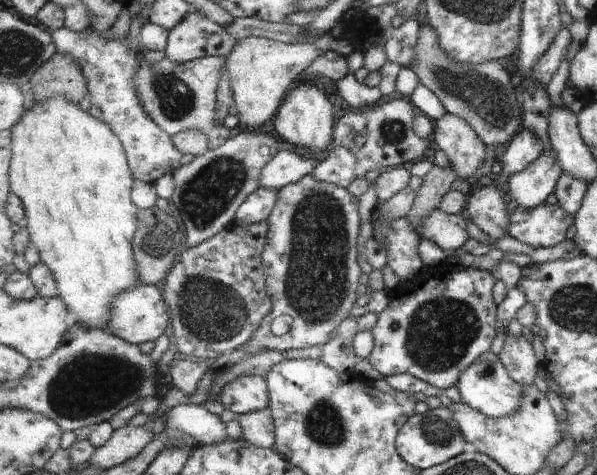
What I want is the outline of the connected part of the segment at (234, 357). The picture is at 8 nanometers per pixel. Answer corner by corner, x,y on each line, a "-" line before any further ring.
303,176
297,183
289,184
279,190
279,201
268,222
270,233
266,253
262,260
266,267
267,294
270,295
273,309
254,337
249,340
246,348
233,350
223,354
209,368
205,378
199,382
197,392
191,398
191,405
201,405
209,401
211,386
215,378
229,370
231,366
239,365
245,358
259,354
263,350
281,350
287,352
293,349
304,349
311,346
321,348
331,339
331,334
337,330
352,314
359,310
355,307
359,300
359,278
361,266
357,262
357,236
361,228
359,216
359,200
342,187
329,182
322,182
315,176

